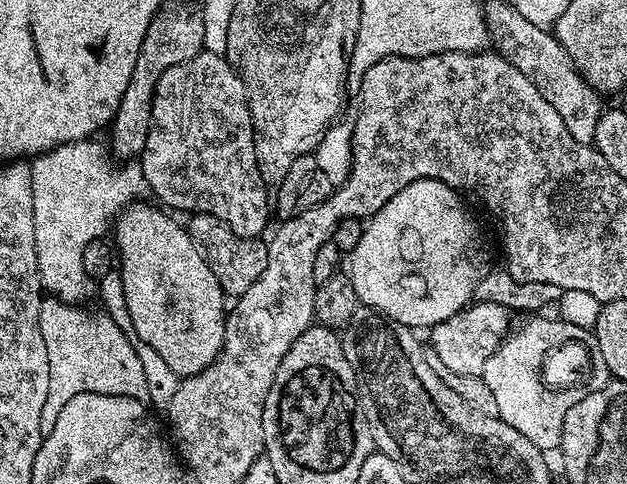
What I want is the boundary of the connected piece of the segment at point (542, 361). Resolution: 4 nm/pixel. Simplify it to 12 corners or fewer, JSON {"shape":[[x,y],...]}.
{"shape":[[533,316],[487,360],[497,417],[542,452],[611,381],[596,333]]}

